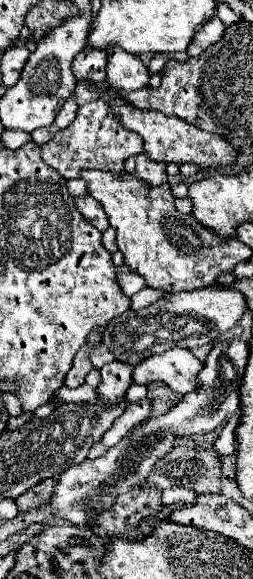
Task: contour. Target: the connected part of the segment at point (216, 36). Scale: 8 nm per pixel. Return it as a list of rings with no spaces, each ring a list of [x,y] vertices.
[[[210,19],[202,29],[198,29],[198,33],[194,35],[194,41],[188,47],[188,55],[190,57],[198,57],[206,47],[218,43],[222,39],[224,33],[224,23],[220,19]]]

